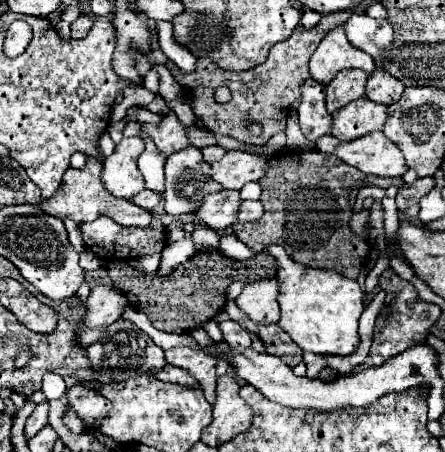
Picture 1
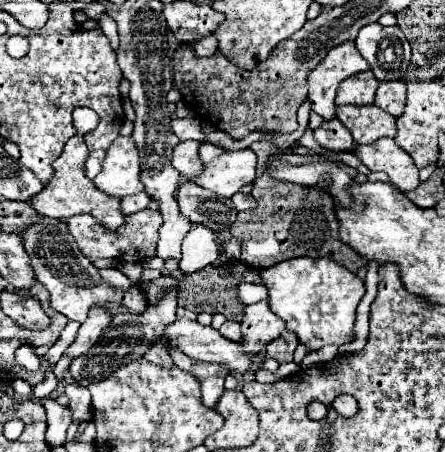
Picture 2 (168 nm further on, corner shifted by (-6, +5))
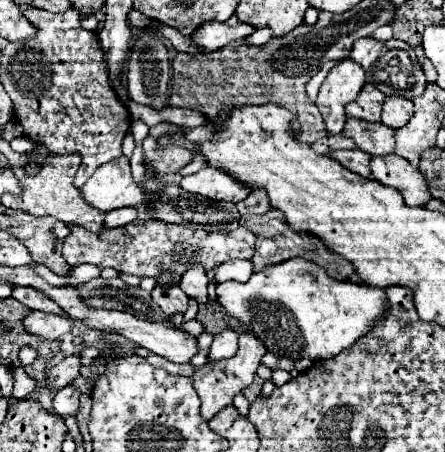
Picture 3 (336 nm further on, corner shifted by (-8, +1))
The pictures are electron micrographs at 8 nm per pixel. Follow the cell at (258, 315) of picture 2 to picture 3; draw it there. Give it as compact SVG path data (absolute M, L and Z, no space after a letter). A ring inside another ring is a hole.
M240 334L240 348L232 358L220 360L220 362L214 362L214 364L206 364L206 366L202 366L194 372L192 380L194 380L194 388L200 396L200 402L202 402L200 414L202 414L204 420L210 420L216 412L230 406L232 398L254 382L256 370L260 366L260 358L264 354L266 354L266 348L258 338L254 338L252 334Z

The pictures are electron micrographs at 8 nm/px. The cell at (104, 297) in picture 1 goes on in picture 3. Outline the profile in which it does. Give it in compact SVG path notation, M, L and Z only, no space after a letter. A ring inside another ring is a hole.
M78 354L64 358L54 368L50 368L48 378L46 378L46 388L54 390L54 392L62 390L64 386L68 386L78 376L78 370L80 370L80 358L78 358Z

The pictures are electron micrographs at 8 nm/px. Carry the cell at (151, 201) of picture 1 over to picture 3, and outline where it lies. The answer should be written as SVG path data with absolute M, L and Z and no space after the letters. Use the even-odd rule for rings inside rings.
M120 208L120 210L112 210L106 212L104 216L104 228L118 228L118 226L126 226L128 222L136 220L138 212L136 208Z

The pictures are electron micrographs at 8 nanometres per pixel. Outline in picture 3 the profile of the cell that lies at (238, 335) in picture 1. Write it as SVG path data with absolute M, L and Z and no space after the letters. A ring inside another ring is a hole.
M224 330L218 336L214 336L214 342L208 352L208 362L232 358L232 354L236 354L236 350L238 350L238 334L234 330Z

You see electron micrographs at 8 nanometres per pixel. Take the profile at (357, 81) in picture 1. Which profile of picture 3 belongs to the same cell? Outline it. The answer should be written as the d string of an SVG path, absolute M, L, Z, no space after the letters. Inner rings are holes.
M366 84L362 88L360 96L346 106L346 114L350 118L358 118L358 120L366 120L366 122L380 122L384 98L386 96L380 90L376 90L376 86Z

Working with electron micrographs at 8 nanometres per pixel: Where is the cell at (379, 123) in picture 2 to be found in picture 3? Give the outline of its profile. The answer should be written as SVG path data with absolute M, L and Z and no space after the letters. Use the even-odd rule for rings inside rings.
M348 118L344 126L344 136L352 138L358 150L372 156L384 156L394 152L394 130L384 124Z

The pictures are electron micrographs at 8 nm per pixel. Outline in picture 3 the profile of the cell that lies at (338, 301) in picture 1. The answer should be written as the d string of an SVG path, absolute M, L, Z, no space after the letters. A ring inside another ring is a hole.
M300 258L254 272L244 284L236 280L222 282L216 286L216 298L226 314L240 320L248 332L264 342L268 352L286 354L294 360L322 360L340 354L360 336L366 336L388 310L384 290L332 280L324 268Z

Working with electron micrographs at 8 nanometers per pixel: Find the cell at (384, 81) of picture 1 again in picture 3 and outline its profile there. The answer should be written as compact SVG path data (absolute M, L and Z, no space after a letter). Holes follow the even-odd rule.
M386 98L382 110L382 124L388 128L402 128L414 114L414 104L406 98Z

